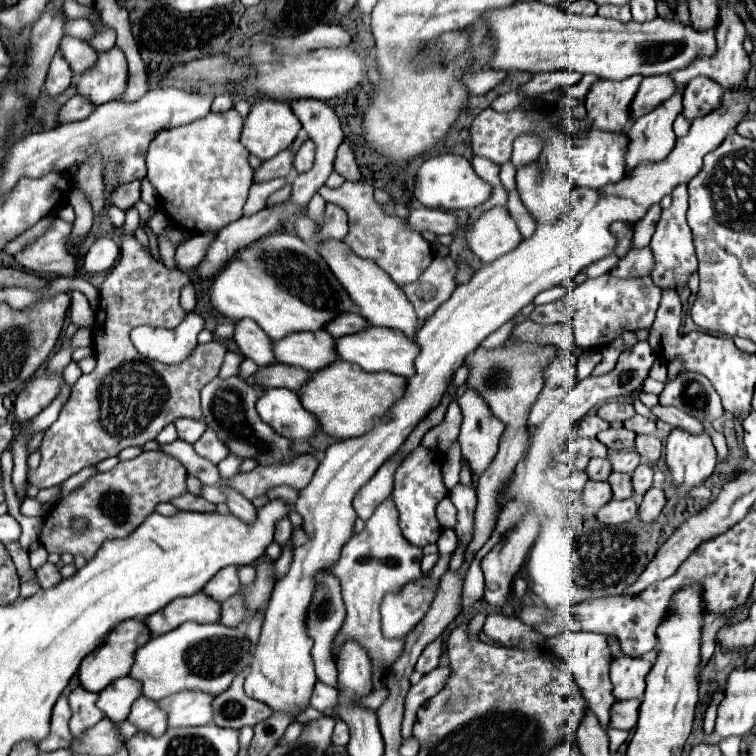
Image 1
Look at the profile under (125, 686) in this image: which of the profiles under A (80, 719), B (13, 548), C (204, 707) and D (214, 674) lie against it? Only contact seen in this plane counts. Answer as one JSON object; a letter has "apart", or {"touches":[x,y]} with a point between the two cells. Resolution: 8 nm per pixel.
{"A":{"touches":[98,707]},"B":"apart","C":"apart","D":{"touches":[138,681]}}

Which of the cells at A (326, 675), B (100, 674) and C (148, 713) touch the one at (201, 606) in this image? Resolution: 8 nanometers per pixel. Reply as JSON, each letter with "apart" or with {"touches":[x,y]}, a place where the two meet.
{"A":"apart","B":{"touches":[147,628]},"C":"apart"}

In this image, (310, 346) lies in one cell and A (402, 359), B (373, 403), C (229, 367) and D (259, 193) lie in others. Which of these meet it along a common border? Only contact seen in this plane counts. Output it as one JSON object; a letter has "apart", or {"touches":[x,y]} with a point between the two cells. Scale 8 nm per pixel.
{"A":{"touches":[335,349]},"B":{"touches":[324,367]},"C":"apart","D":"apart"}

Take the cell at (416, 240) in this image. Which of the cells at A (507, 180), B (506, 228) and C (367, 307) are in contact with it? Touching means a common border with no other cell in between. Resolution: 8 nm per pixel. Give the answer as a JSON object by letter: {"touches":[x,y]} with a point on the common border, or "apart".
{"A":"apart","B":"apart","C":{"touches":[371,262]}}

